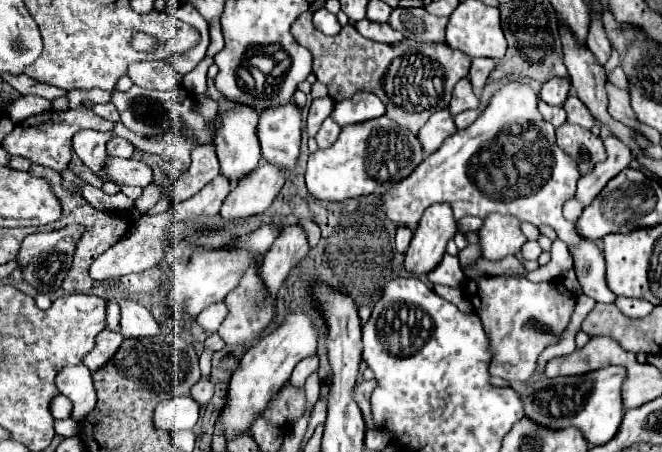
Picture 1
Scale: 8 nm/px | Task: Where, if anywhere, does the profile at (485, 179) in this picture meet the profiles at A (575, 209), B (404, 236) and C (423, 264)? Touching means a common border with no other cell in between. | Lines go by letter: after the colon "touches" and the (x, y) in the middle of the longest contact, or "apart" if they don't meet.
A: touches (564, 216)
B: touches (405, 226)
C: touches (434, 204)

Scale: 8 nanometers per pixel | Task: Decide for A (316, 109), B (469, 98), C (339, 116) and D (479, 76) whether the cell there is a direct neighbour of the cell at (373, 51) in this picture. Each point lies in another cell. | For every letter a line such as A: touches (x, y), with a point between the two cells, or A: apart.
A: touches (332, 98)
B: touches (453, 89)
C: touches (367, 91)
D: touches (469, 67)

